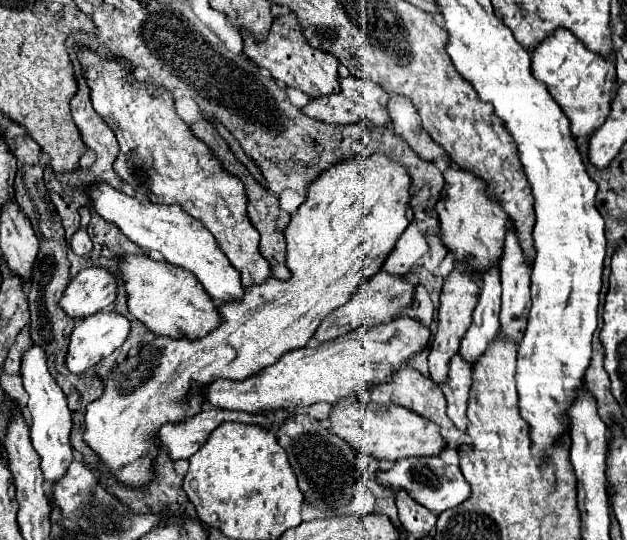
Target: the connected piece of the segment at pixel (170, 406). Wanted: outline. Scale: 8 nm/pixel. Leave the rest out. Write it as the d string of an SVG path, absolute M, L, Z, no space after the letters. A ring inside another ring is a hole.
M374 154L372 158L366 160L358 158L358 160L334 164L330 170L318 176L316 182L312 182L308 188L306 202L298 208L288 228L284 230L286 244L288 244L286 266L292 274L288 280L270 278L268 282L244 288L242 300L232 300L218 306L218 314L222 322L220 326L216 326L216 330L210 330L204 338L186 340L186 338L156 336L154 340L142 344L134 356L126 356L124 362L118 362L114 370L108 374L108 378L104 378L104 394L96 398L92 404L88 404L84 416L84 426L86 426L84 442L96 452L100 464L104 464L120 484L126 484L130 488L144 488L154 478L154 460L158 454L158 444L156 444L158 430L168 422L178 424L196 416L204 402L204 392L200 392L200 388L206 388L218 378L246 380L258 370L274 364L282 354L296 348L304 348L310 338L318 342L332 340L350 330L356 330L358 326L374 326L380 322L390 322L400 314L402 308L408 308L414 296L414 286L398 276L388 276L384 272L378 272L382 262L394 250L396 240L410 224L406 218L408 200L410 200L410 176L406 168L382 154Z

